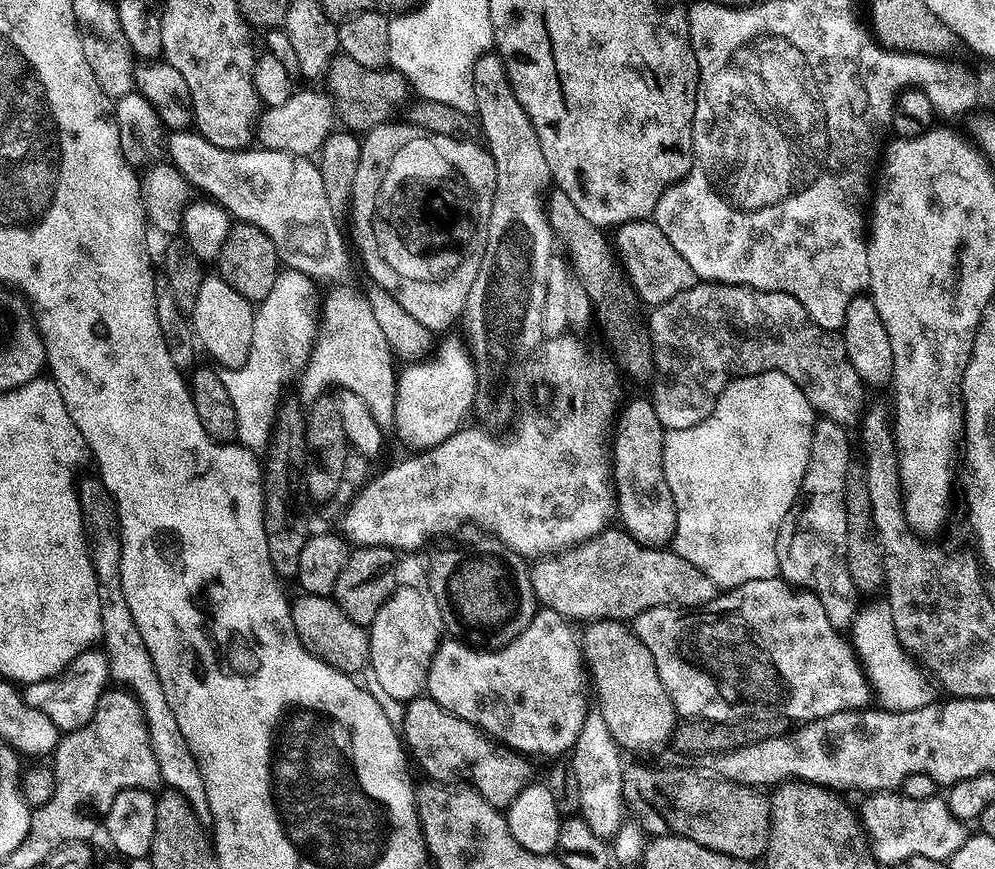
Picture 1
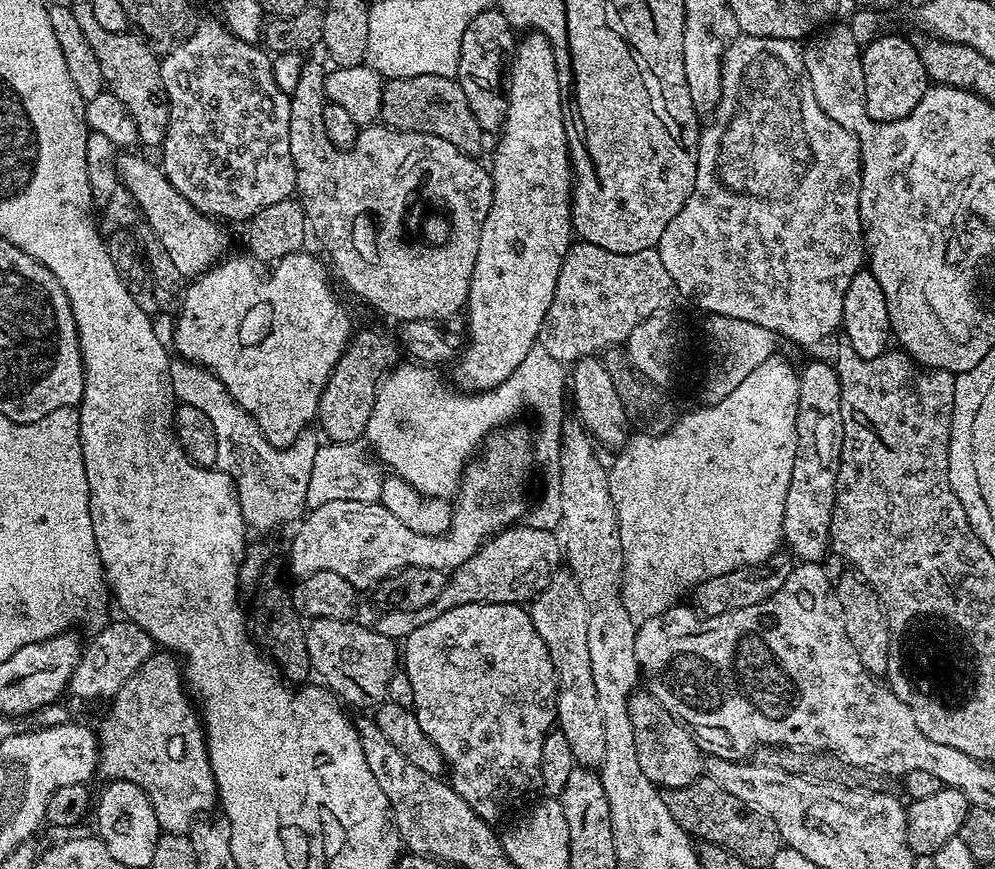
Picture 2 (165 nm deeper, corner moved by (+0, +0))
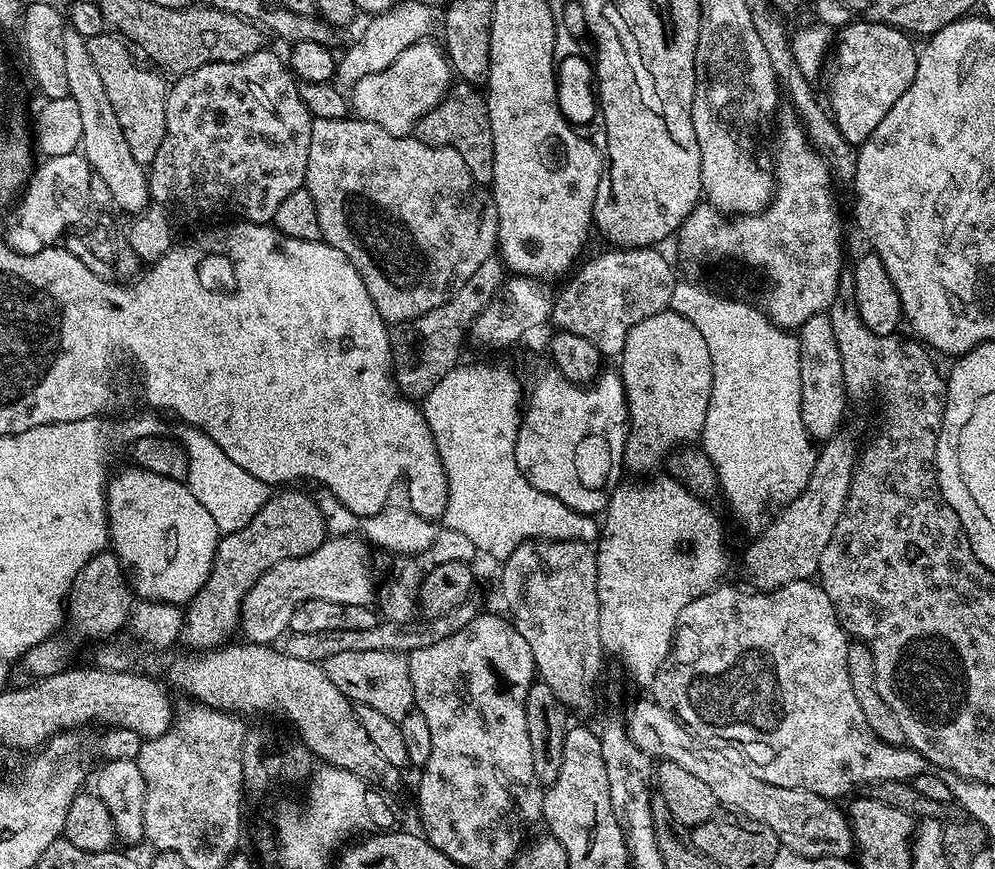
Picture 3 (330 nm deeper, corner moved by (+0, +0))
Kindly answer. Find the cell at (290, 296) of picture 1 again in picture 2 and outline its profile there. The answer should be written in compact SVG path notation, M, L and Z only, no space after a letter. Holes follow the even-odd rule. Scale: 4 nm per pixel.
M183 358L171 361L170 375L172 377L172 395L180 404L198 406L210 418L214 426L216 439L215 467L226 473L236 485L236 497L240 499L240 509L245 525L252 528L272 528L275 524L284 524L287 520L299 521L306 512L307 487L310 472L313 469L314 451L292 452L296 450L281 450L276 448L264 436L264 432L256 424L256 420L226 390L226 386L207 368L193 364Z

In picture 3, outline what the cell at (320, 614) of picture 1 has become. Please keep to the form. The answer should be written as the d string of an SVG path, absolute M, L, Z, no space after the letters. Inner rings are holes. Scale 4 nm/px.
M345 650L342 654L334 654L323 660L322 667L330 682L334 682L334 686L338 686L338 690L342 690L342 694L353 705L378 710L386 714L386 718L397 722L406 718L414 708L414 686L410 682L410 666L405 653Z

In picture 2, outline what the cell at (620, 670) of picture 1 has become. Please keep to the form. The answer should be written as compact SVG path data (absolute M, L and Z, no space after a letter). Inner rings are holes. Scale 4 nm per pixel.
M647 690L633 692L628 705L630 726L634 726L634 750L638 750L638 766L642 766L642 774L661 790L685 788L701 779L706 760L700 757L700 748L691 736L689 725L670 714L670 710L666 710L666 706Z

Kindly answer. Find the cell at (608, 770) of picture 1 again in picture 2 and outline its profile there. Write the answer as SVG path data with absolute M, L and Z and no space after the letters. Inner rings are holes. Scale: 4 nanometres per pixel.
M557 574L553 576L551 584L547 584L538 595L532 597L530 611L534 628L538 630L538 634L542 634L542 642L546 642L546 650L556 671L558 730L570 742L573 758L579 767L599 769L601 762L606 758L606 729L602 727L602 710L598 710L598 690L594 690L594 674L590 670L590 649L586 642L588 611L586 601L582 598L582 590L578 590L576 579L572 575Z

